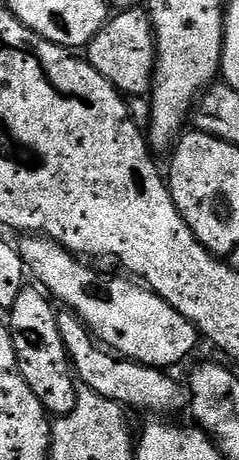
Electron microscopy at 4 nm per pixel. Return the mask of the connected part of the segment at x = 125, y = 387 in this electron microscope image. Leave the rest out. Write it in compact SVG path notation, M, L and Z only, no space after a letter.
M61 310L57 313L57 321L59 322L59 334L63 338L63 346L69 355L69 363L75 373L76 379L80 383L87 385L91 390L95 390L95 394L99 394L108 400L116 400L118 404L126 409L138 408L141 412L153 412L158 417L168 417L168 412L177 412L180 408L184 409L189 403L189 393L177 380L169 377L168 371L160 368L152 368L149 364L140 364L137 360L126 360L118 358L114 353L99 346L98 341L93 339L93 334L88 326L79 319L75 313L68 310Z

